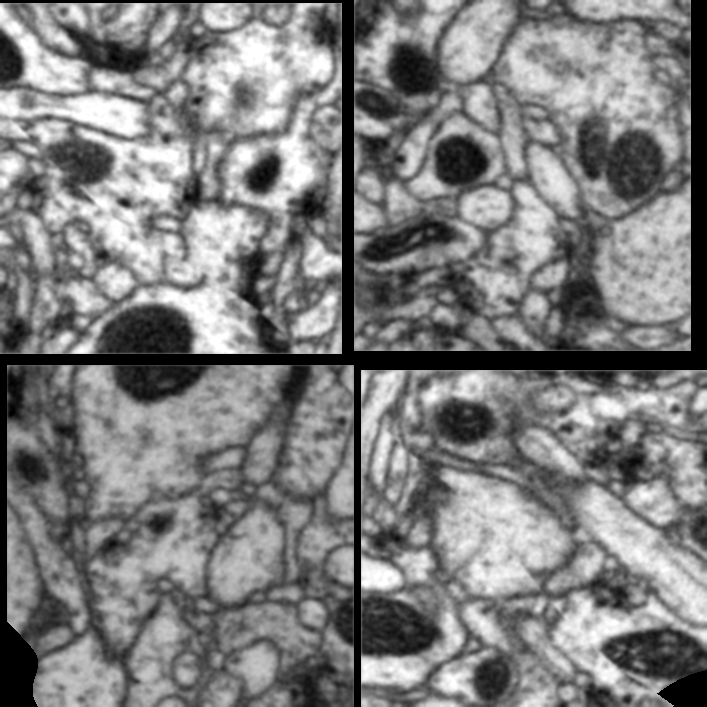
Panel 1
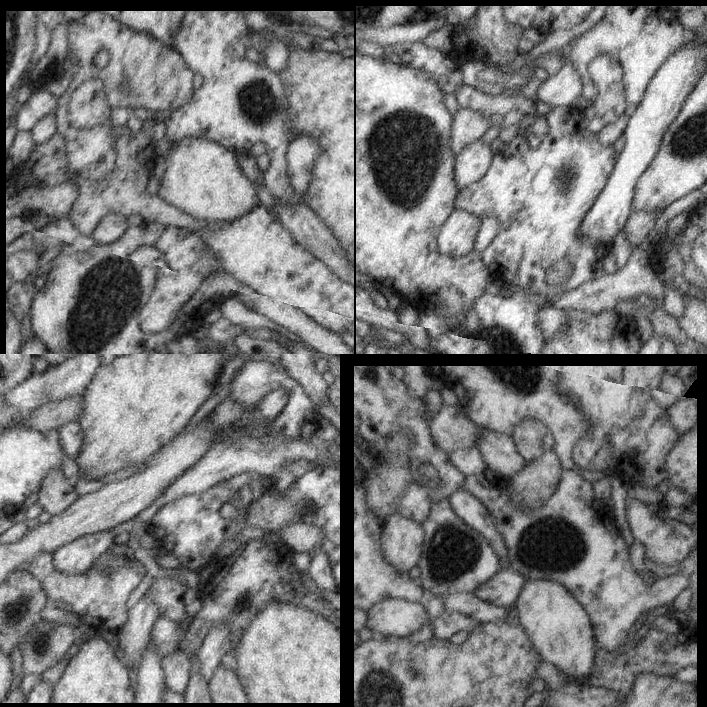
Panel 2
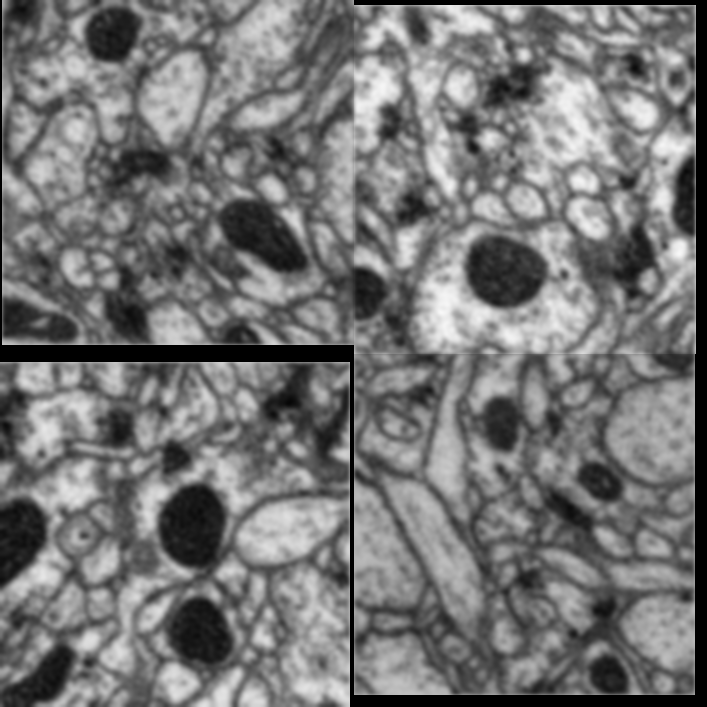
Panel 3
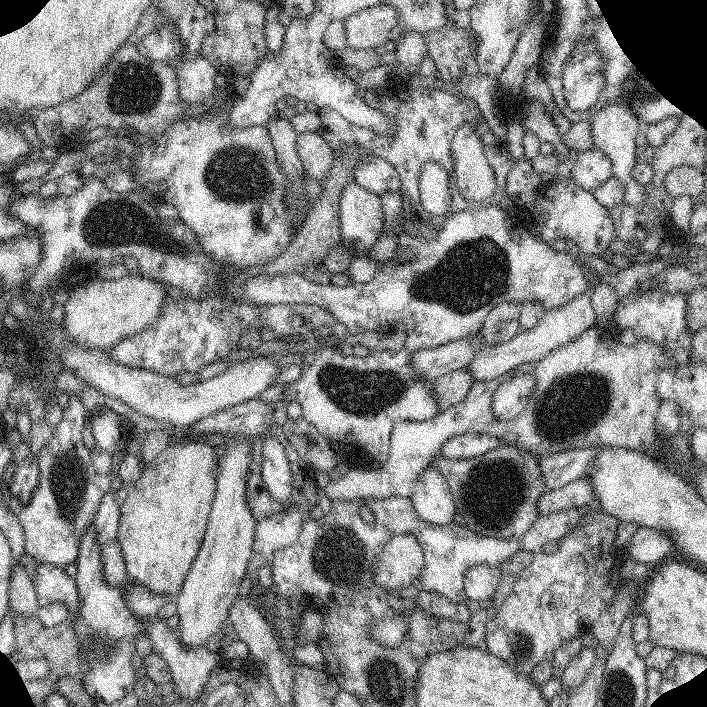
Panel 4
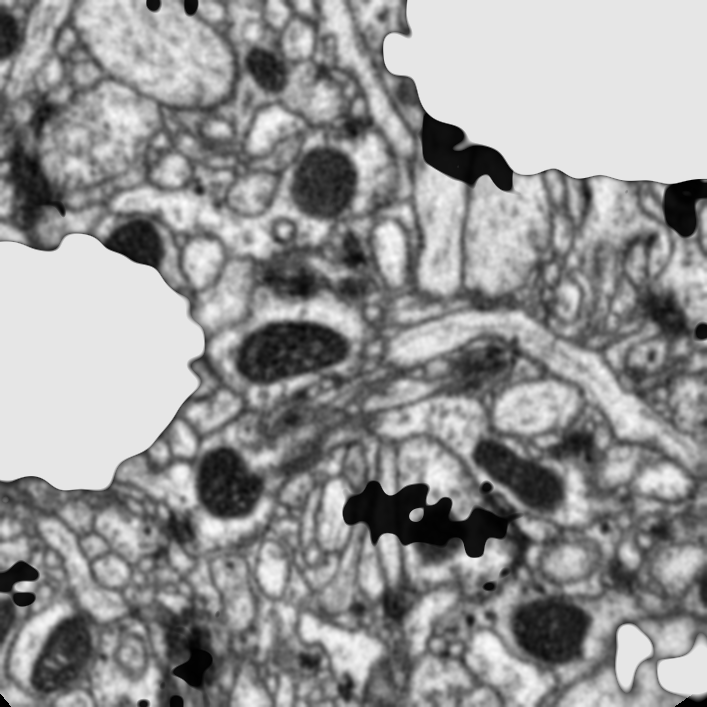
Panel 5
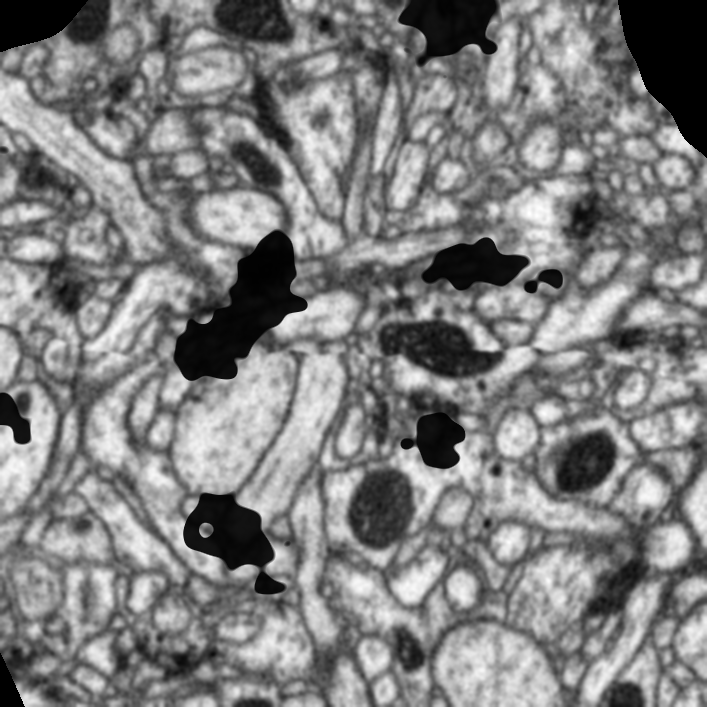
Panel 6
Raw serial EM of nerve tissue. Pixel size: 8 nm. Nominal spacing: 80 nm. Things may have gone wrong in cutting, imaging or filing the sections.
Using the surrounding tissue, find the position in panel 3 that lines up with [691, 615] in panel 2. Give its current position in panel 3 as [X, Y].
[278, 393]

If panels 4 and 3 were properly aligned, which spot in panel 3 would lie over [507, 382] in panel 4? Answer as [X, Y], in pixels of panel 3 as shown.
[132, 554]

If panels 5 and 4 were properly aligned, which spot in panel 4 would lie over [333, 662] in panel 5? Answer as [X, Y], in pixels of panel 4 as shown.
[355, 88]

